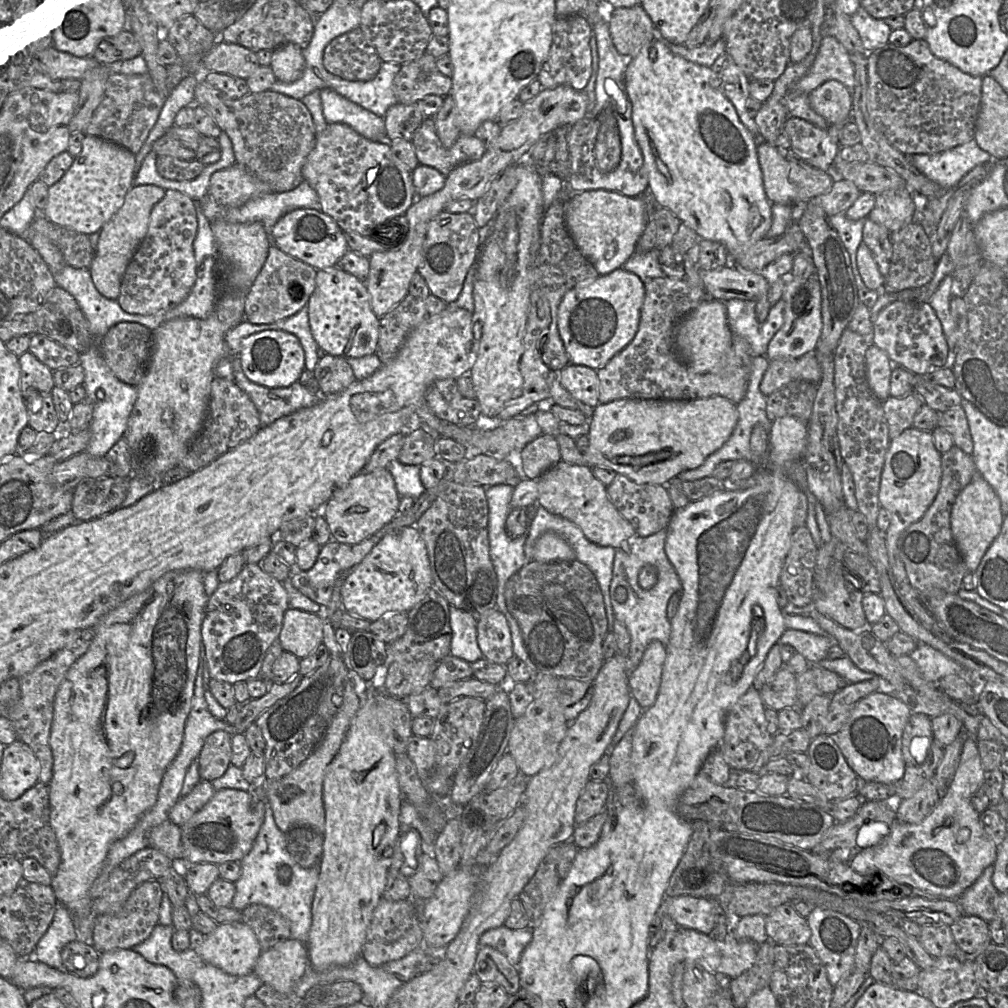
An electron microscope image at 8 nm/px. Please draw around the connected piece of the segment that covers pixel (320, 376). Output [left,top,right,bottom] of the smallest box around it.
[313,354,356,396]

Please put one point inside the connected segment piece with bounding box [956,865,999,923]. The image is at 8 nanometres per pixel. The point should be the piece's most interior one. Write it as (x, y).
(977, 900)

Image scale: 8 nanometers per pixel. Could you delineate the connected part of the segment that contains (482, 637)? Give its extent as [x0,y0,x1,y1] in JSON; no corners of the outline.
[477,608,514,665]

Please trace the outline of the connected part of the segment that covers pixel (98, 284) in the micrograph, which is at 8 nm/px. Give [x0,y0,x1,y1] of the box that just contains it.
[89,185,165,300]

